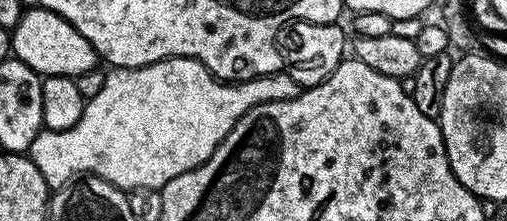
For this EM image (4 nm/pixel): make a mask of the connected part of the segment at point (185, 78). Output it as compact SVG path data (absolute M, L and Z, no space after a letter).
M173 56L148 64L144 68L118 68L104 77L104 85L99 94L84 106L82 118L70 130L49 132L41 130L38 138L28 148L28 159L38 166L38 174L46 178L49 189L61 188L73 179L74 174L97 176L110 182L115 188L125 190L155 189L166 186L178 174L194 170L230 134L230 130L254 106L271 100L288 100L301 92L299 84L289 80L287 75L273 74L267 78L250 79L247 82L225 82L217 80L205 64L188 60L184 56Z

